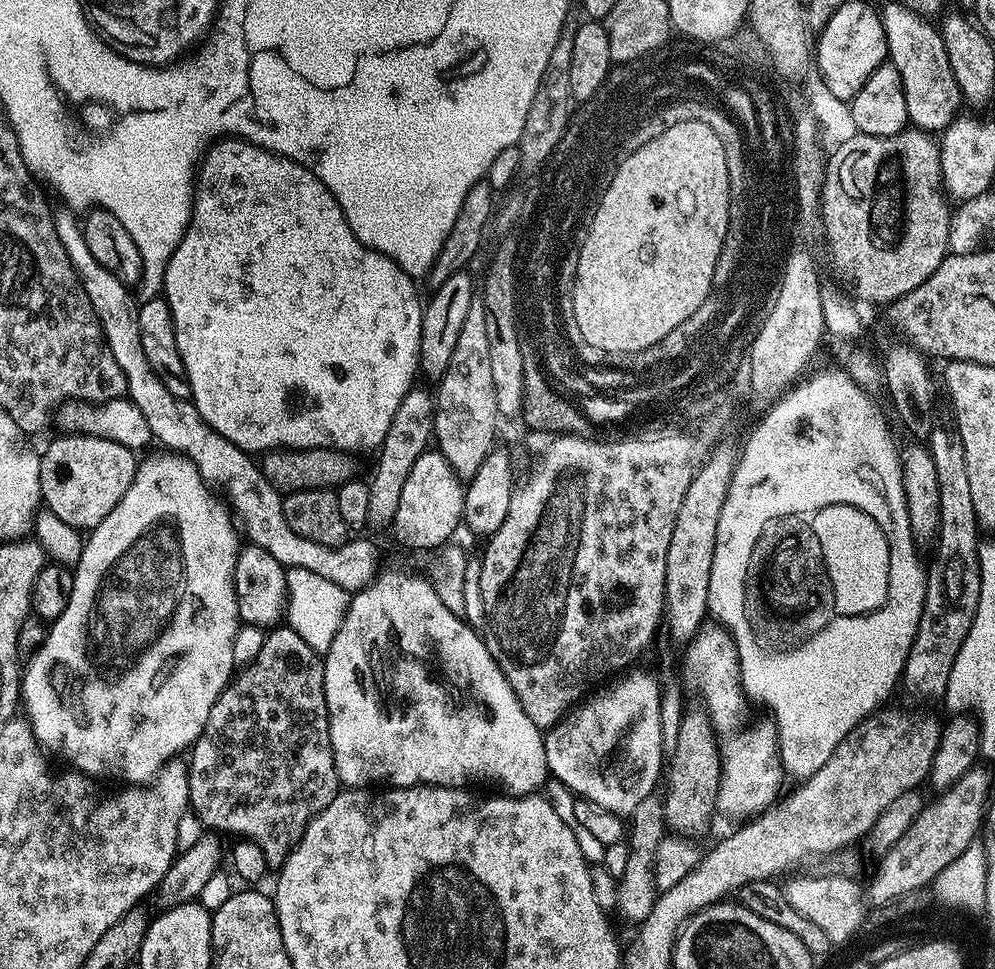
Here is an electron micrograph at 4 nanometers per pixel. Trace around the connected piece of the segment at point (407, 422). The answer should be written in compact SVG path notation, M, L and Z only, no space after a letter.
M414 386L402 398L402 406L394 410L394 418L390 422L390 430L386 430L386 438L380 443L376 460L376 473L368 484L370 490L370 518L371 527L384 528L393 523L398 510L398 498L402 498L402 490L406 486L406 478L410 478L410 470L414 470L414 462L422 458L424 452L429 451L433 443L433 428L435 426L436 401L433 393L427 392L421 386Z

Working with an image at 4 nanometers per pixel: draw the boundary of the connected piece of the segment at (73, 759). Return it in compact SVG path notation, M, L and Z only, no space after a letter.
M175 454L163 455L139 461L134 482L130 490L126 490L122 502L118 502L118 506L114 506L114 510L110 510L110 514L106 514L106 518L102 518L102 522L98 522L98 526L91 529L89 536L92 537L88 536L83 541L81 558L74 565L72 573L74 590L70 594L70 602L66 610L62 610L60 617L51 621L50 631L44 637L43 644L31 653L29 660L32 661L23 669L20 686L23 715L31 725L36 743L45 753L53 752L54 755L61 756L68 763L65 765L71 766L77 772L83 772L89 778L113 776L114 779L120 780L125 776L127 783L132 786L144 786L155 781L157 774L167 764L187 753L200 737L210 718L214 702L232 679L237 667L234 638L236 629L242 623L234 590L236 556L242 547L237 525L225 505L218 499L217 493L205 484L199 470L189 460Z

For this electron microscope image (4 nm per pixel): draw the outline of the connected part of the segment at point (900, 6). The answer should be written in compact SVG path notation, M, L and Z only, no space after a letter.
M902 2L881 7L879 14L886 32L888 60L902 78L911 127L929 134L943 133L961 111L962 97L958 82L954 82L954 70L950 70L950 58L946 58L946 46L940 37L939 27Z

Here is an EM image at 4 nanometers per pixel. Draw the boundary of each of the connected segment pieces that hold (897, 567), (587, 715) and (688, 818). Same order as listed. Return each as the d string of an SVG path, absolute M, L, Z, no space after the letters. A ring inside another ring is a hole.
M835 371L820 372L817 376L810 377L809 375L801 379L798 386L793 387L788 394L788 406L778 406L778 410L774 410L774 414L766 418L768 419L766 424L763 424L760 419L755 421L754 427L758 430L758 434L754 434L754 440L743 441L740 461L736 463L728 497L722 506L722 514L718 514L718 538L714 546L714 566L710 570L708 610L711 619L716 619L713 621L717 625L726 628L731 633L737 648L742 650L740 662L742 688L749 697L753 696L754 699L761 700L772 711L772 716L776 719L774 731L783 771L787 775L789 772L792 776L800 776L796 778L807 778L817 772L830 758L830 754L834 754L836 747L858 725L869 719L879 709L876 707L892 691L897 691L901 683L904 663L907 662L911 644L915 641L919 619L922 617L923 600L927 588L926 568L924 564L920 565L920 556L916 553L917 541L910 530L908 507L902 490L902 470L897 441L892 441L887 426L872 406L872 398L863 389L857 387L844 371ZM836 496L842 497L842 504L836 505ZM796 504L820 504L823 507L822 510L803 519L802 524L807 529L806 534L799 534L797 524L800 522L797 517L794 517ZM748 616L756 623L756 628L762 635L772 636L777 632L776 640L780 644L800 644L803 640L809 640L801 648L794 649L789 654L788 660L782 661L780 668L776 668L775 654L764 653L763 646L756 641L756 636L752 633L752 624L748 621Z
M628 670L617 675L608 682L613 684L605 683L597 687L587 699L577 703L564 719L543 733L549 773L560 780L570 793L608 814L631 814L638 806L638 802L642 802L642 798L657 791L656 779L659 776L661 779L662 769L666 764L660 717L659 679L653 673L651 676L648 672L632 671L636 670Z
M697 702L697 704L689 703L684 709L682 714L682 723L678 726L678 746L674 746L674 750L670 753L670 761L666 770L666 780L668 776L668 792L666 791L664 796L664 809L666 810L666 818L668 819L668 828L675 830L680 834L696 834L699 828L704 828L708 824L708 819L712 816L712 811L715 813L718 808L718 801L720 799L720 775L722 773L722 748L718 743L718 738L716 742L716 732L717 729L714 727L714 721L708 714L707 707L703 703Z

